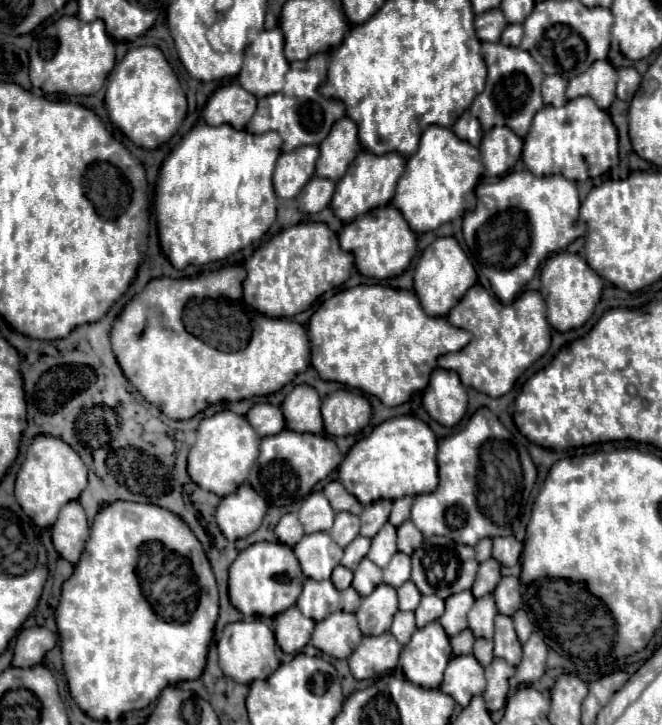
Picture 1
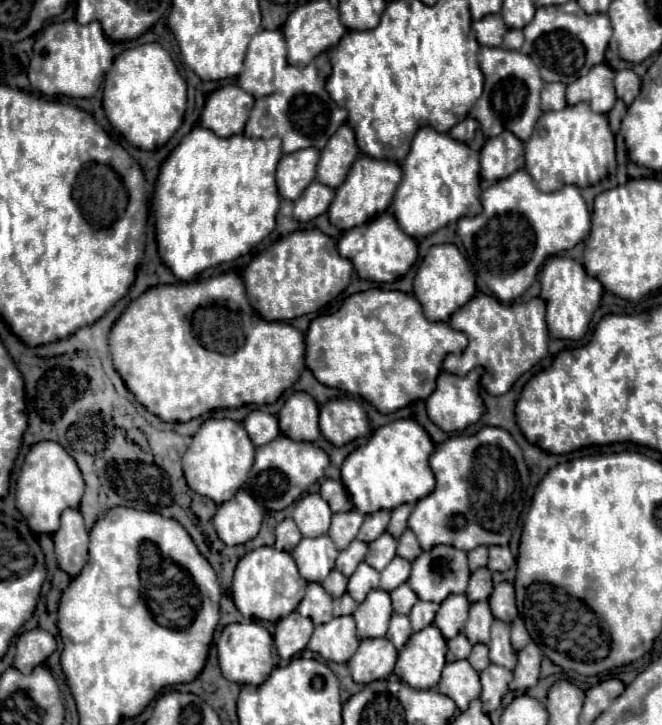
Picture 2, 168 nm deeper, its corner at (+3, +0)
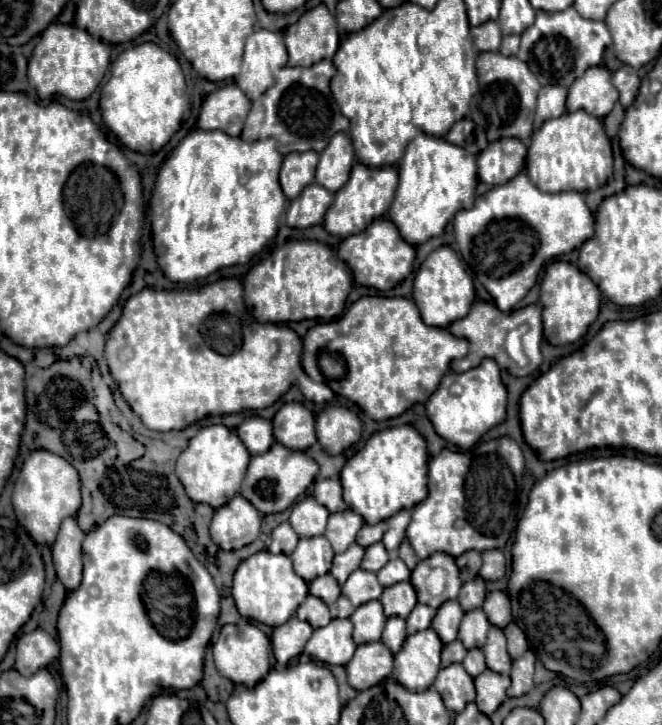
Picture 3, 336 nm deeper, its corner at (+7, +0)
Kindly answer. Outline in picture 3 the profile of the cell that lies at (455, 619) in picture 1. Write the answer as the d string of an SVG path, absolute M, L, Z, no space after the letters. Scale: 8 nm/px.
M451 599L449 603L443 603L437 609L431 627L437 631L437 635L441 637L443 643L451 643L453 639L457 639L457 631L459 631L459 623L461 623L463 615L465 615L465 611L461 609L461 605L455 599Z

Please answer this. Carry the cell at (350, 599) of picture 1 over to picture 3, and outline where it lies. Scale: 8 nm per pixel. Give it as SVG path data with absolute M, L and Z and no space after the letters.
M343 595L337 599L337 603L333 605L333 609L335 609L335 615L337 617L349 617L353 611L355 611L355 607L349 603L349 599L345 599Z

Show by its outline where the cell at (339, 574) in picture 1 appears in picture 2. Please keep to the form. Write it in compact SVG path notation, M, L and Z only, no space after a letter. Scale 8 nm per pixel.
M333 569L329 573L329 579L325 579L325 583L321 585L325 587L325 591L329 591L329 595L333 595L333 599L337 599L347 591L347 577L341 575L337 569Z

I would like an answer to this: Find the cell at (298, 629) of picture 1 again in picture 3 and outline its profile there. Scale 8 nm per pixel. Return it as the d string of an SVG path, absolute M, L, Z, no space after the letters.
M295 615L287 623L275 627L271 635L271 645L277 663L289 663L293 657L297 657L311 633L313 627L309 627L309 623L305 621L299 621Z

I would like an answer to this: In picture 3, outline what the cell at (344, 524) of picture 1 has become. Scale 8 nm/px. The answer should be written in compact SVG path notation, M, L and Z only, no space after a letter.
M345 509L341 513L331 513L325 529L325 537L329 539L333 551L335 553L345 551L355 541L355 535L363 527L363 523L365 523L363 517L351 509Z

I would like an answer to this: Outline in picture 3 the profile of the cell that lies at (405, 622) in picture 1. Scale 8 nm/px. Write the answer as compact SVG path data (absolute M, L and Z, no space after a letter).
M397 617L387 619L387 625L385 625L385 629L383 629L381 641L383 641L393 653L397 653L397 651L401 649L401 643L405 641L405 637L407 637L405 619L397 619Z

